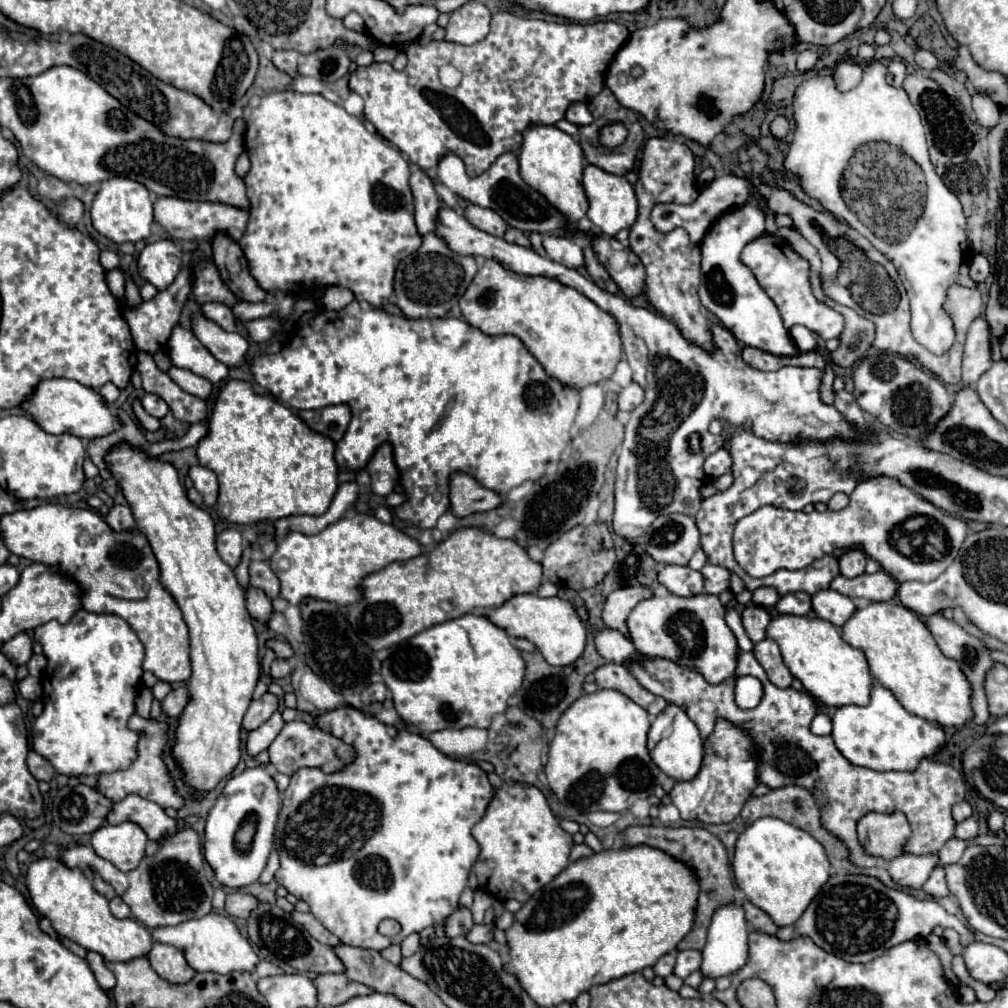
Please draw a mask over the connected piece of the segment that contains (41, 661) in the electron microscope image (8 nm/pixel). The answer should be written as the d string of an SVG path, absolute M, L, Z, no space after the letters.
M32 655L32 657L30 657L30 661L28 661L30 675L40 677L40 673L42 673L44 667L46 667L46 657L44 657L44 655Z

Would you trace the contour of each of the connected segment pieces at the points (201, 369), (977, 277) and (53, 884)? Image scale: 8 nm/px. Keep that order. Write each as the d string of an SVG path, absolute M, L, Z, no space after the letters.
M180 323L172 329L170 339L166 341L166 353L172 365L188 369L210 383L220 383L228 379L228 367L218 361L198 339L196 335L182 327Z
M976 253L972 257L972 263L970 263L970 277L974 279L974 283L980 283L984 281L986 277L990 275L990 265L988 265L988 259L980 253Z
M38 859L26 871L26 887L36 911L48 917L60 935L88 951L98 951L108 961L144 957L152 947L150 931L134 919L116 919L108 909L108 901L94 891L90 877L80 869L68 869L58 859Z

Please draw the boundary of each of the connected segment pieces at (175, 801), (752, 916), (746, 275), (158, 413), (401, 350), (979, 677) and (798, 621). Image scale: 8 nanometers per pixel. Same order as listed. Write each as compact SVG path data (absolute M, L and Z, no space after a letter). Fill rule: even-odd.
M132 715L130 717L130 727L144 729L144 739L140 739L140 743L138 743L138 759L124 771L100 775L96 789L102 791L102 795L106 795L112 803L122 801L130 793L136 793L136 795L140 795L148 801L158 803L162 809L166 809L166 807L180 809L184 805L184 797L178 793L176 783L170 777L168 767L162 759L164 749L168 745L168 723L160 723L160 721L154 721L154 719L142 719L140 715Z
M742 901L742 907L744 907L744 911L746 911L746 921L754 927L754 929L758 929L758 931L762 931L762 933L768 933L768 935L774 935L776 931L778 931L778 925L770 919L770 915L766 915L760 907L756 907L756 905L752 905L750 901Z
M754 199L744 203L742 207L732 207L712 223L710 231L704 235L700 243L700 249L702 249L700 301L744 345L762 349L772 355L798 355L800 351L796 349L788 329L784 327L774 301L760 287L754 273L740 261L742 249L750 241L762 237L764 217L766 213L762 203Z
M152 393L144 395L142 405L144 405L146 413L148 413L148 415L152 415L152 417L156 417L156 419L164 419L164 417L166 417L166 413L170 411L170 409L168 409L168 405L166 405L166 401L164 401L162 397L158 397L158 395L152 395Z
M352 301L340 311L324 309L316 313L306 327L300 325L292 331L288 343L278 353L254 357L250 371L260 387L264 387L294 411L346 403L352 411L352 421L344 437L336 443L334 457L338 467L356 473L366 467L366 461L382 443L390 443L394 449L394 461L400 469L400 483L408 497L408 501L396 507L394 513L402 521L410 521L422 529L432 529L436 527L438 517L450 507L448 483L450 475L456 471L472 475L482 487L498 495L506 495L512 487L518 487L524 481L536 481L546 475L554 469L554 465L570 455L574 439L580 433L598 423L608 423L610 417L618 439L610 457L613 453L622 452L626 423L630 421L632 411L620 411L618 397L620 391L634 381L644 389L646 399L648 363L650 353L642 339L639 339L639 347L636 349L622 347L622 359L616 363L612 377L600 381L604 385L602 409L590 425L578 427L576 419L580 411L580 391L546 375L542 365L528 353L518 337L490 337L476 327L470 327L464 319L456 317L406 319L404 315L390 315L382 309L362 311L358 301ZM438 491L442 497L436 501L434 493Z
M940 613L926 617L926 619L924 619L924 625L926 625L926 627L928 627L928 631L932 633L932 637L936 639L936 643L938 643L940 651L942 651L946 657L952 657L952 659L956 659L956 661L960 663L962 671L966 673L968 681L972 683L974 723L978 723L978 725L986 725L986 723L990 721L990 713L988 713L986 695L984 695L984 675L986 675L986 671L994 665L994 661L990 659L990 653L988 653L986 645L984 645L980 639L976 639L976 637L968 635L966 631L962 631L962 627L958 627L954 621L946 619L946 617L944 617L944 615L940 615Z
M776 615L770 621L766 635L778 643L784 663L792 671L792 675L800 679L804 689L820 703L830 707L842 707L866 705L870 701L870 687L874 679L868 671L864 653L850 647L830 621L818 617L810 619L800 615Z

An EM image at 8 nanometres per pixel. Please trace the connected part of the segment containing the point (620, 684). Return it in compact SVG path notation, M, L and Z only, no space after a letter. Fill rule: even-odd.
M614 663L602 665L594 671L594 679L600 689L616 689L626 697L630 697L634 703L644 707L650 717L656 717L668 705L662 697L646 691L638 683L638 679L630 673L630 669L626 669L624 665L614 665Z

